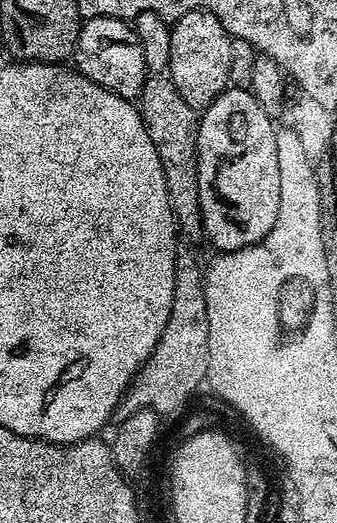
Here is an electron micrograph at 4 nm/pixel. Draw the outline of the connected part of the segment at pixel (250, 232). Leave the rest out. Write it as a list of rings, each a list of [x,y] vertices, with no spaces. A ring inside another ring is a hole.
[[[227,87],[201,113],[198,122],[198,185],[200,186],[200,206],[210,208],[230,208],[234,220],[226,220],[222,228],[207,227],[205,239],[218,247],[219,253],[235,252],[253,244],[259,244],[278,221],[280,214],[280,158],[276,146],[276,124],[256,102],[253,92],[245,87]]]

